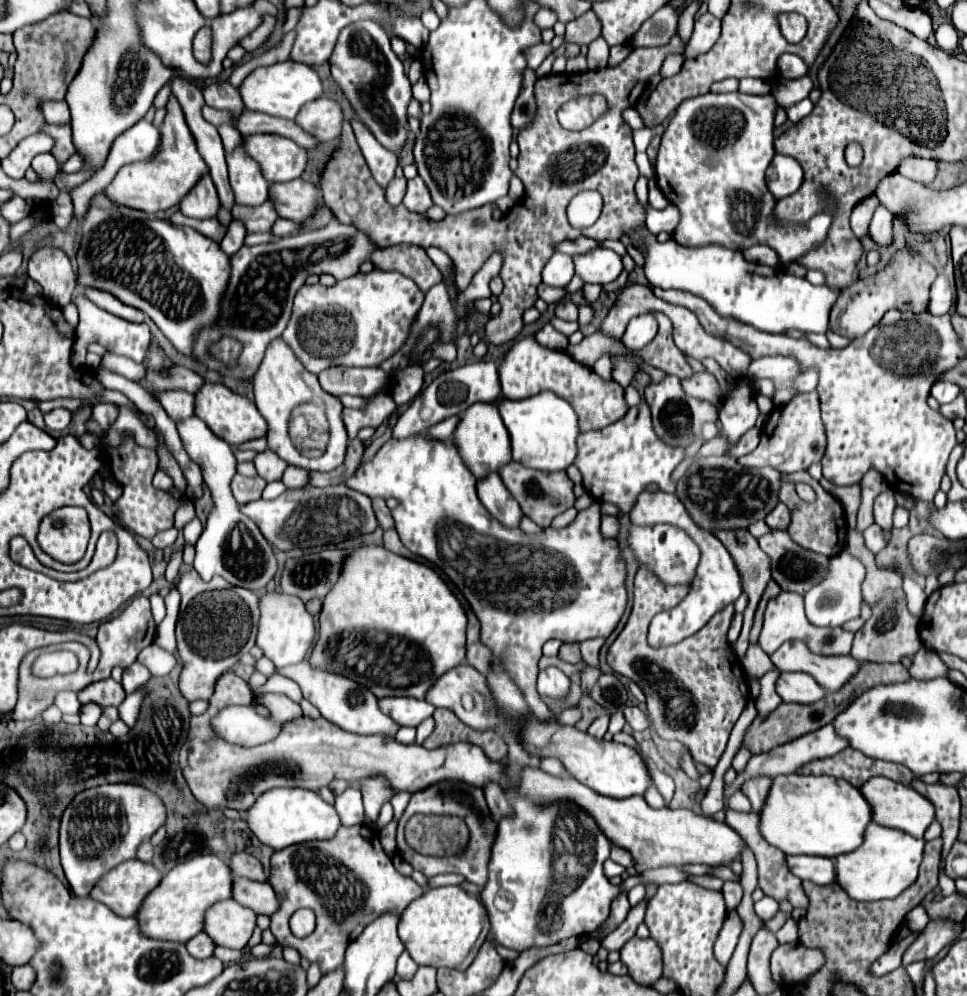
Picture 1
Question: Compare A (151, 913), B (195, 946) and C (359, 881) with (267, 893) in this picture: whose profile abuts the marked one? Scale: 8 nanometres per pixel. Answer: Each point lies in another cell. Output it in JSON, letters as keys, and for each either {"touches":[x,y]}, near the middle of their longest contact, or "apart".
{"A":{"touches":[231,887]},"B":"apart","C":{"touches":[276,897]}}

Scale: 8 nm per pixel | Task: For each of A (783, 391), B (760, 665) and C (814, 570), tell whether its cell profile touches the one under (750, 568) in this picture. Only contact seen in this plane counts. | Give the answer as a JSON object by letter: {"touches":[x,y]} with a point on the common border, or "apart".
{"A":"apart","B":{"touches":[745,651]},"C":{"touches":[767,556]}}

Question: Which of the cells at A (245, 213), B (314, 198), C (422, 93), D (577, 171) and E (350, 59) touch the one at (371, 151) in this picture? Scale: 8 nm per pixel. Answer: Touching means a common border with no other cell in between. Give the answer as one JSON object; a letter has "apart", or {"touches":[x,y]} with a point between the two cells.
{"A":"apart","B":"apart","C":"apart","D":{"touches":[364,157]},"E":{"touches":[375,137]}}

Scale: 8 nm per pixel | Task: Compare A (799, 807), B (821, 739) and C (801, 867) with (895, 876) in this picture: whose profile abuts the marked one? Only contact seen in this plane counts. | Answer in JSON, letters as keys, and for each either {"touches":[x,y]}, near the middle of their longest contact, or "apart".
{"A":{"touches":[858,846]},"B":"apart","C":{"touches":[835,870]}}

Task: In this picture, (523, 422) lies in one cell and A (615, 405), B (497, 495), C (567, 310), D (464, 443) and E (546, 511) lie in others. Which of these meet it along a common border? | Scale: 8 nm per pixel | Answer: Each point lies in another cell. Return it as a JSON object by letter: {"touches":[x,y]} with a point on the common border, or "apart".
{"A":{"touches":[556,395]},"B":"apart","C":"apart","D":{"touches":[506,429]},"E":{"touches":[536,469]}}

